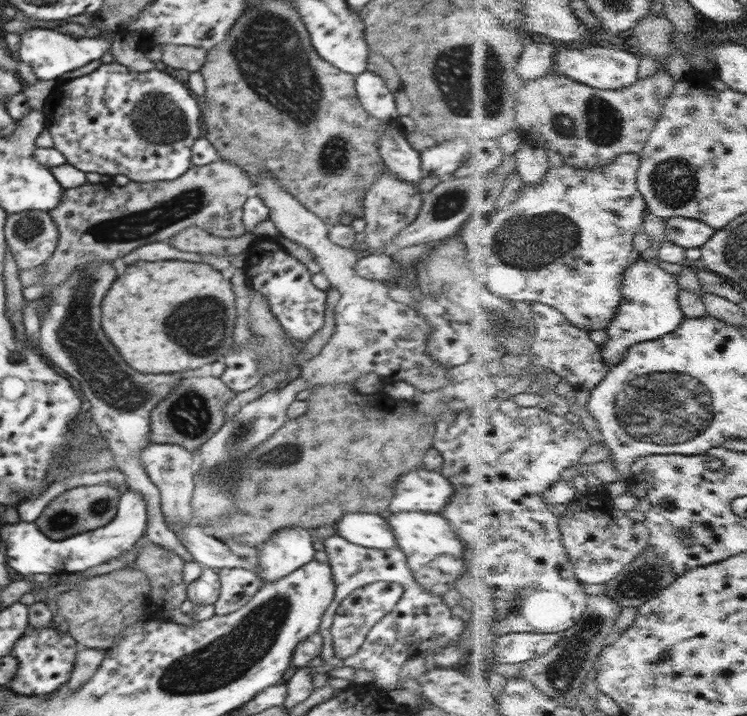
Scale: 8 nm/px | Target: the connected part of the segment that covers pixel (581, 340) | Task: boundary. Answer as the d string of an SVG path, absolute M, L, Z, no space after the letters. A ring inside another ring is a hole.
M538 302L532 310L538 325L532 344L534 364L552 369L583 392L592 392L610 374L611 367L604 360L601 345L592 340L591 330L576 326L555 306Z

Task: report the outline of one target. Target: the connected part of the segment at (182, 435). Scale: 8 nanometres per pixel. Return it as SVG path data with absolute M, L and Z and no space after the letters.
M192 376L181 378L179 385L151 412L150 436L152 443L179 444L186 450L201 447L226 421L225 406L236 395L218 377Z

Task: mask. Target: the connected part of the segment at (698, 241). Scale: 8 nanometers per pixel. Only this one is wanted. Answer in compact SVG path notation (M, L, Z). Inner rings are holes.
M676 216L666 219L666 222L668 240L677 242L687 249L707 245L718 231L707 222L696 218Z

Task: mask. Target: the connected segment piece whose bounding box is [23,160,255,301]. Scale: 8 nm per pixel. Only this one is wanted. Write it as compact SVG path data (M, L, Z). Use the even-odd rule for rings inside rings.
M216 160L204 166L194 164L182 176L171 181L134 182L125 186L107 183L86 182L76 188L62 190L62 199L56 209L49 211L59 230L59 241L52 256L43 265L40 282L23 287L26 301L41 300L51 294L51 290L60 286L77 268L83 268L91 262L112 262L130 254L134 248L140 248L158 240L166 241L184 228L200 227L206 232L222 238L238 238L247 230L243 225L243 208L254 191L254 179L240 165L230 161Z

